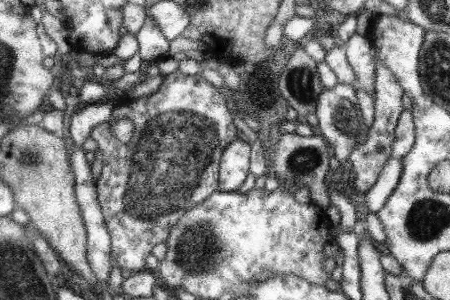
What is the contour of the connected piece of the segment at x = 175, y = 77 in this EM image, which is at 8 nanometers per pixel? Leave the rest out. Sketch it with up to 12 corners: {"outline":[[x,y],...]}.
{"outline":[[178,70],[90,134],[120,269],[219,190],[225,96]]}

